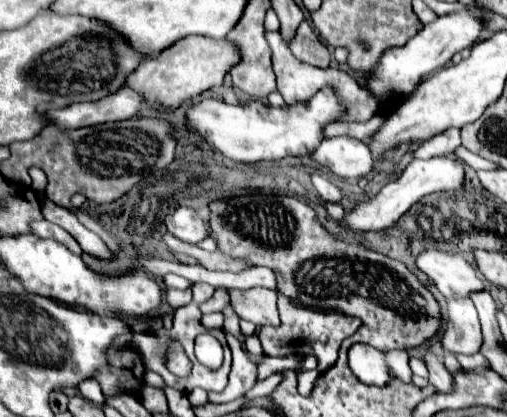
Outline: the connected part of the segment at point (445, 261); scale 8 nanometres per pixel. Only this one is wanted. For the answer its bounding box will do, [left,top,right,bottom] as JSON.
[416,250,484,298]

